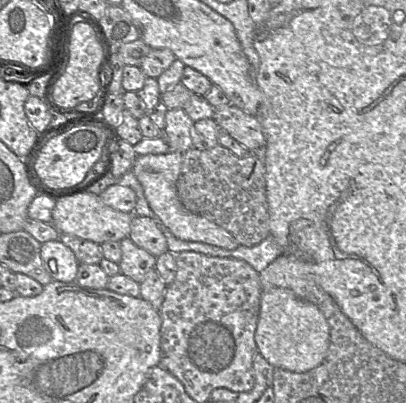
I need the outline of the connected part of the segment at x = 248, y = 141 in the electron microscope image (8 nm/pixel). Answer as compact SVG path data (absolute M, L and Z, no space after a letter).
M228 105L215 108L213 120L220 129L225 130L249 151L265 147L266 139L257 117L248 115L233 105Z

